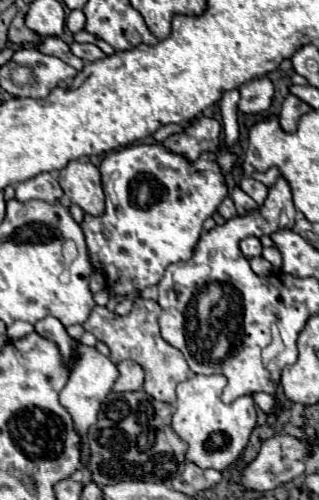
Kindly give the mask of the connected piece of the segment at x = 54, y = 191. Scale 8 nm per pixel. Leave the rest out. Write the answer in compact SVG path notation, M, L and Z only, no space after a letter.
M41 173L33 179L21 181L17 187L17 199L21 203L37 199L37 201L45 201L45 203L59 203L63 197L63 189L57 183L57 179L51 173Z

